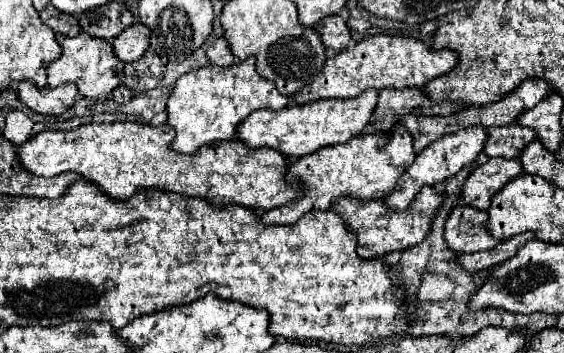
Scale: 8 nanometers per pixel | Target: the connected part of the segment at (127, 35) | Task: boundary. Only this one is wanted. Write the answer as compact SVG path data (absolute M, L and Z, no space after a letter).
M143 23L127 27L121 35L113 39L113 51L123 63L131 63L141 59L145 49L149 47L149 29Z

